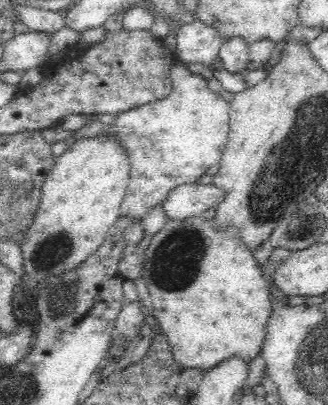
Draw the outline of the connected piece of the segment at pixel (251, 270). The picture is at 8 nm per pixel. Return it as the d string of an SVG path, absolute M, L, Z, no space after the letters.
M203 214L200 217L192 216L192 218L184 218L184 220L167 220L164 227L152 237L150 245L145 249L145 259L143 260L141 272L141 277L148 288L153 306L150 314L156 318L162 328L161 332L166 335L173 352L174 361L182 369L195 370L196 372L212 370L220 362L224 362L224 360L228 360L232 356L238 356L250 365L252 360L261 351L264 336L266 336L266 322L268 322L271 312L270 294L268 294L268 288L266 288L262 267L258 265L253 252L244 244L236 228L226 228L226 230L221 232L221 230L217 230L214 227L212 219L211 215Z

